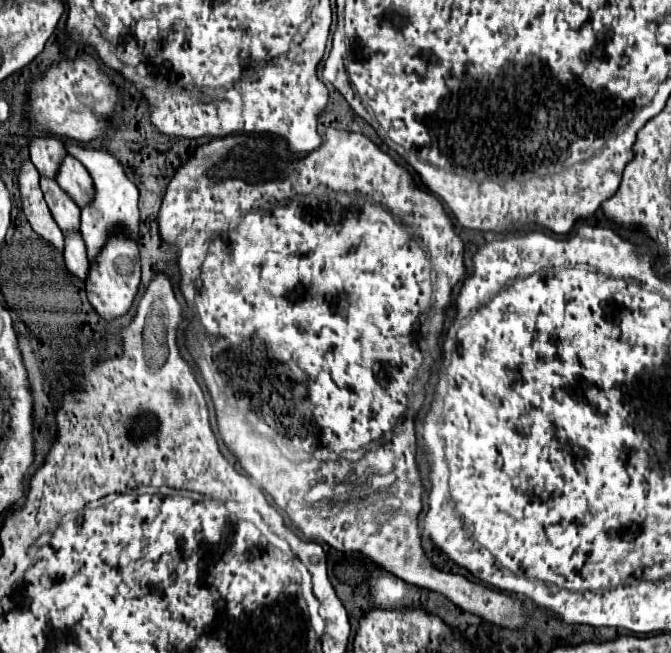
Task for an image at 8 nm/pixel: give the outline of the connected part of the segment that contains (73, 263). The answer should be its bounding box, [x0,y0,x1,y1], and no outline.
[65,231,89,279]

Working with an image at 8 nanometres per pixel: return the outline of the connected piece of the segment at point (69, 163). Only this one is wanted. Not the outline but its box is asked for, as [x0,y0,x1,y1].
[57,155,93,207]

